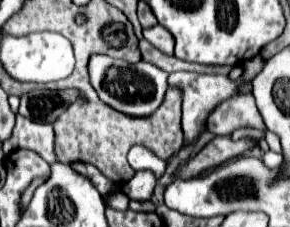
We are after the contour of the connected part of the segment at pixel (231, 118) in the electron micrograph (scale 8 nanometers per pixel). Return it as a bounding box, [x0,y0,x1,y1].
[207,93,267,135]

